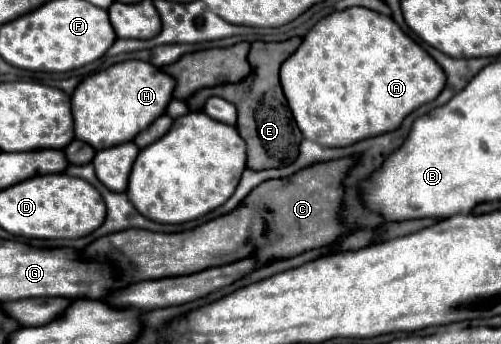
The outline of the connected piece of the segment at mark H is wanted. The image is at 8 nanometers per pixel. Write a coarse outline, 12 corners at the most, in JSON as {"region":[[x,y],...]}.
{"region":[[147,61],[81,81],[75,137],[95,151],[161,117],[175,81]]}

